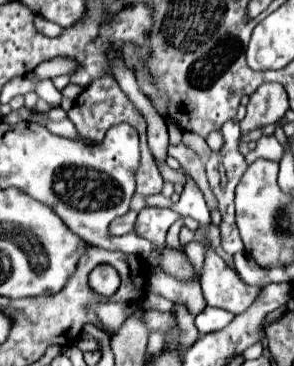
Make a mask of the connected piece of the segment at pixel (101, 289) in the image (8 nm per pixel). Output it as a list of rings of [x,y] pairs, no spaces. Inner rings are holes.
[[[97,265],[89,275],[89,285],[95,293],[111,297],[119,287],[119,273],[115,273],[111,265]]]

